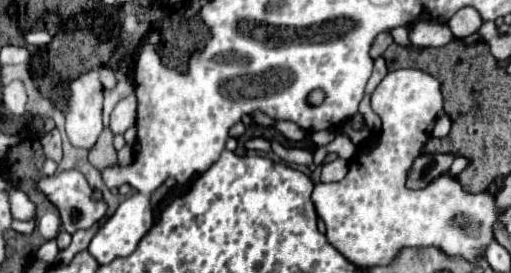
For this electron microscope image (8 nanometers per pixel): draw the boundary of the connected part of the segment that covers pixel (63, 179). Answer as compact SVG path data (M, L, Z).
M65 170L53 176L39 174L35 188L51 200L61 212L63 228L73 234L81 228L91 228L107 212L107 204L91 200L91 186L77 170Z

